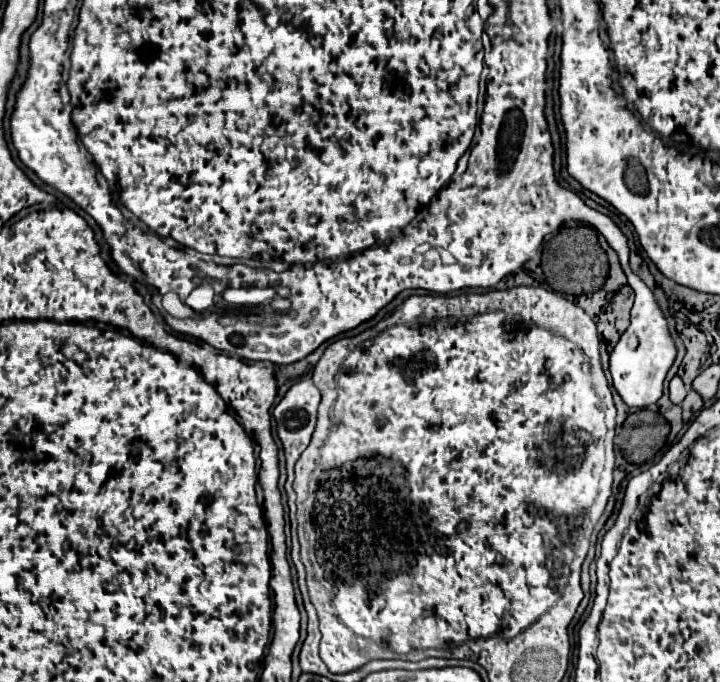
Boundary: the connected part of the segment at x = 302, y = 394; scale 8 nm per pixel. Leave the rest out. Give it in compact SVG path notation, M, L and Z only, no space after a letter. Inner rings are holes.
M300 380L274 408L274 418L278 424L278 436L284 444L288 472L292 472L296 460L310 444L312 432L316 428L318 404L320 390L314 386L312 380Z

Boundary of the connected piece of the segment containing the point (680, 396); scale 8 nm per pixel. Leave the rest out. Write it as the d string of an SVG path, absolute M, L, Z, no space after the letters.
M674 376L674 378L670 380L670 400L672 400L674 404L680 404L680 402L686 398L686 394L688 394L688 390L686 390L684 382L680 380L680 376Z

